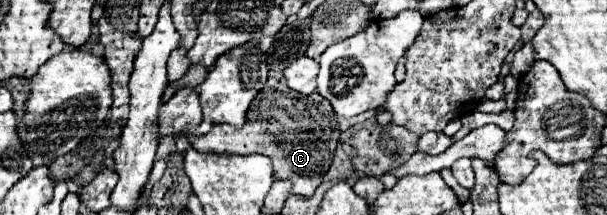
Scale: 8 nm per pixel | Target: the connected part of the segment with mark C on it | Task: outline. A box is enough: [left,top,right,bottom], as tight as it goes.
[186,80,340,196]

